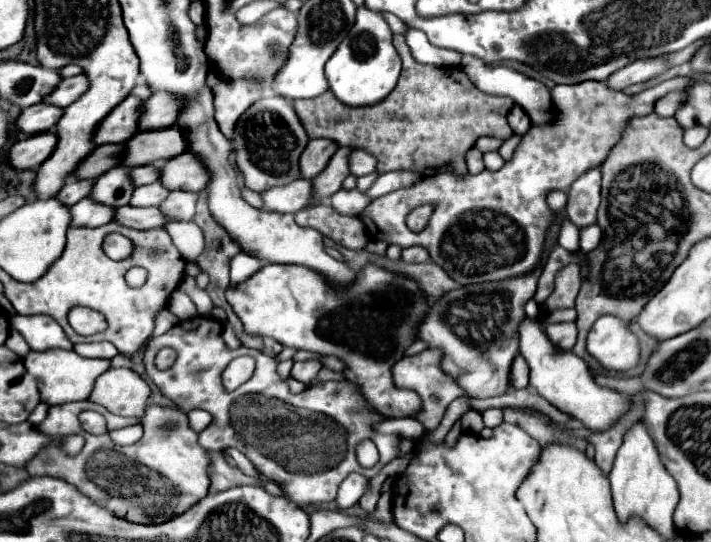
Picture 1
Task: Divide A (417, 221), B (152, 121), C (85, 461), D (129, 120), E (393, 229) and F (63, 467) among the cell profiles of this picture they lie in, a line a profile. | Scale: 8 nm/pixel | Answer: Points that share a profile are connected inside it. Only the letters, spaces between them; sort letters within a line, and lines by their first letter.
A
B
C F
D
E

